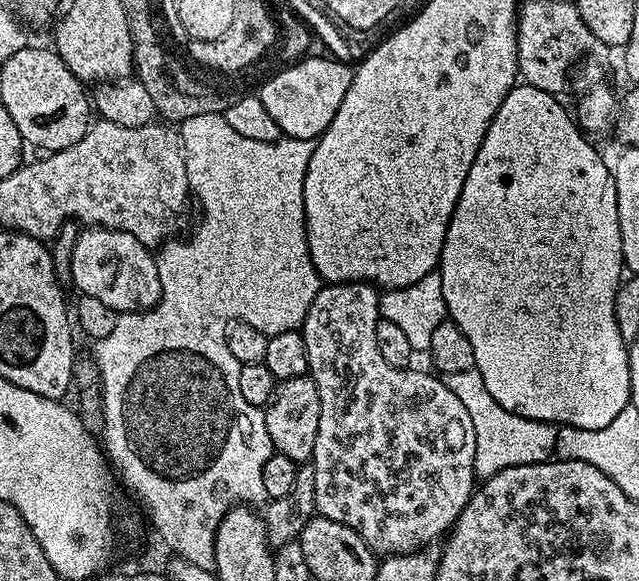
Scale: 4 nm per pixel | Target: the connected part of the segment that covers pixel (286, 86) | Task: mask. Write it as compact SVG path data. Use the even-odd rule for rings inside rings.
M336 58L305 60L305 65L299 70L288 71L287 74L279 78L274 78L270 85L259 92L261 104L265 104L265 109L269 111L269 116L277 120L280 131L288 138L300 138L309 140L318 139L319 135L333 124L333 116L337 116L337 108L341 108L341 100L345 100L345 92L349 92L351 83L352 67L346 62L339 62Z

